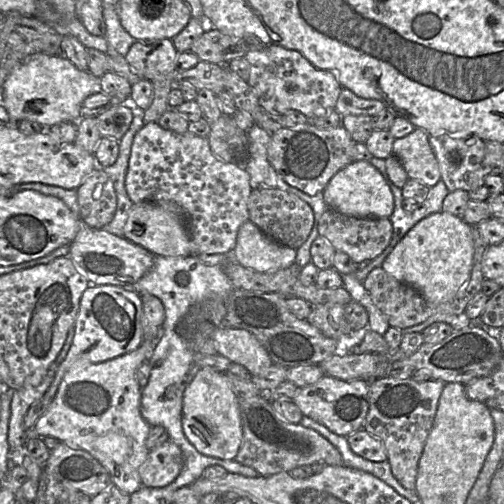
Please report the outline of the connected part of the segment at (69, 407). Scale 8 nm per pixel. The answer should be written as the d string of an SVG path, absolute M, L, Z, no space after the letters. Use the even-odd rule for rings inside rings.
M159 339L143 340L136 350L100 363L91 363L86 360L76 361L66 371L49 408L34 426L38 437L52 436L74 449L89 452L106 468L112 483L128 495L142 486L140 468L150 451L146 446L146 439L151 426L141 415L142 388L137 382L136 371L140 364L148 362L158 342Z

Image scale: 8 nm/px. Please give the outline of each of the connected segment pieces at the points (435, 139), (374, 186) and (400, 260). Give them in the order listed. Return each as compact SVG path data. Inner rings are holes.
M430 135L430 144L438 161L441 179L446 184L450 192L455 190L473 191L484 185L486 178L491 175L490 168L486 163L486 145L484 141L477 136L451 136L451 135Z
M353 161L338 171L323 191L327 206L358 218L390 218L394 210L393 193L382 174L368 161Z
M445 211L433 213L414 225L397 243L382 264L382 269L417 290L428 302L452 300L470 278L473 255L473 227Z

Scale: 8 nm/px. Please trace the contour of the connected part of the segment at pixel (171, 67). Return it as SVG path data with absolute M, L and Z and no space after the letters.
M160 39L154 42L136 40L124 57L136 74L149 80L153 85L153 101L143 111L145 123L157 122L160 116L170 108L168 97L174 88L178 53L172 39Z

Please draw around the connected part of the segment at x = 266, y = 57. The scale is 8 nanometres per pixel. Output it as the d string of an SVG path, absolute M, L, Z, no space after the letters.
M266 45L261 50L247 52L243 58L249 64L247 82L263 110L278 115L298 110L310 120L323 117L336 107L342 89L337 76L315 67L299 52L277 45Z

